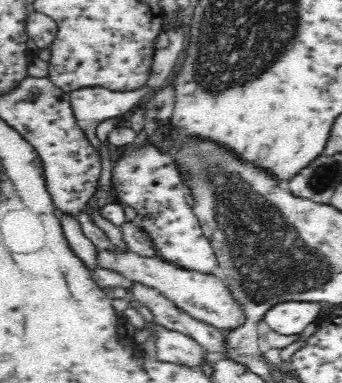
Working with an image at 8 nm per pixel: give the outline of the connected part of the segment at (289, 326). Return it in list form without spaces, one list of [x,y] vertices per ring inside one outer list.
[[[303,300],[286,301],[273,304],[273,307],[265,312],[262,319],[269,329],[281,335],[297,335],[297,333],[301,333],[309,323],[317,322],[320,318],[323,319],[323,317],[319,315],[319,311],[321,311],[321,307],[315,302]]]

